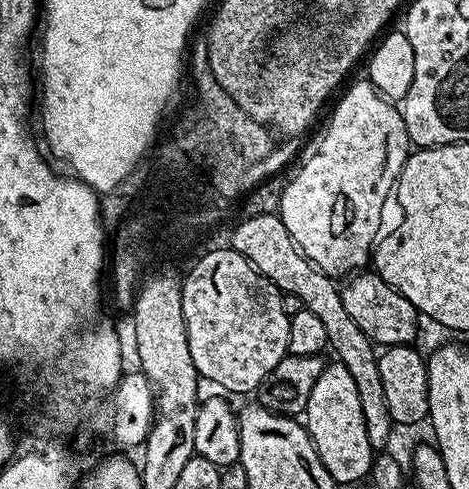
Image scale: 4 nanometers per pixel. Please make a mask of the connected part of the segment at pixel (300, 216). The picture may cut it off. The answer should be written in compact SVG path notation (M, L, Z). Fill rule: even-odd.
M361 78L358 84L351 85L342 94L341 101L329 116L329 125L317 144L317 152L302 162L301 169L281 192L279 215L283 226L287 226L287 234L291 234L298 250L319 270L334 278L345 278L365 268L361 260L365 258L374 229L377 229L382 197L400 167L402 156L410 150L409 135L400 111L368 79Z

